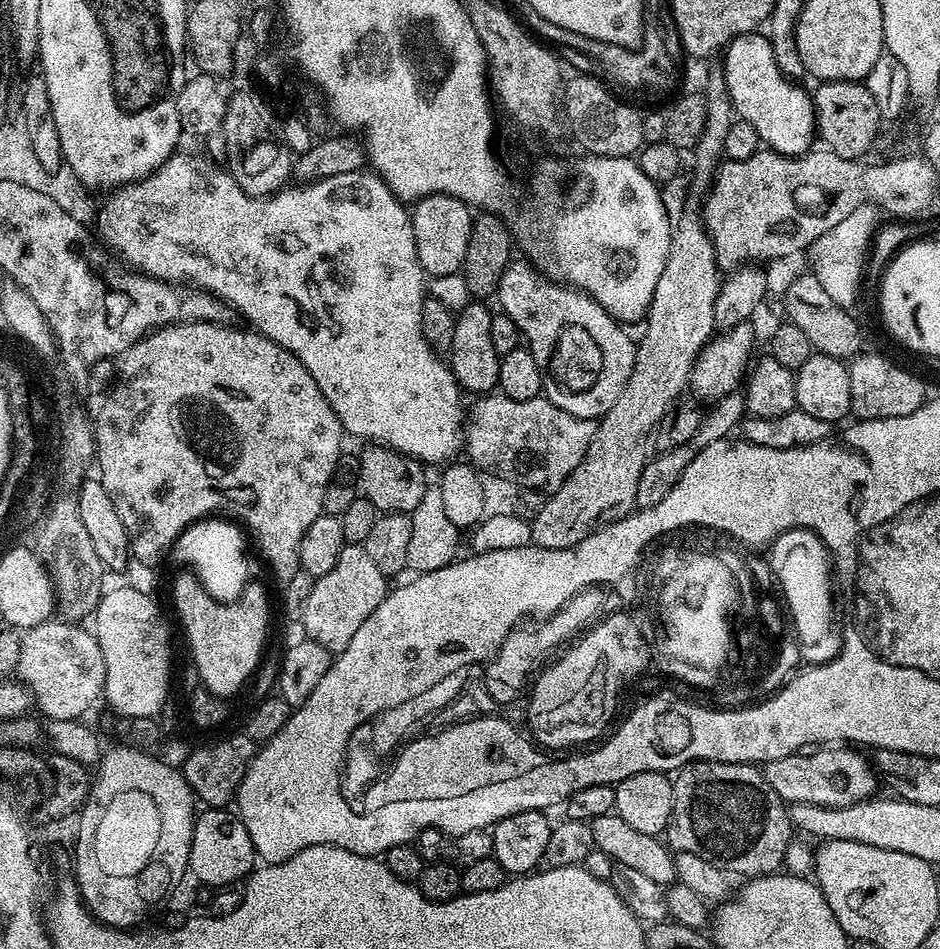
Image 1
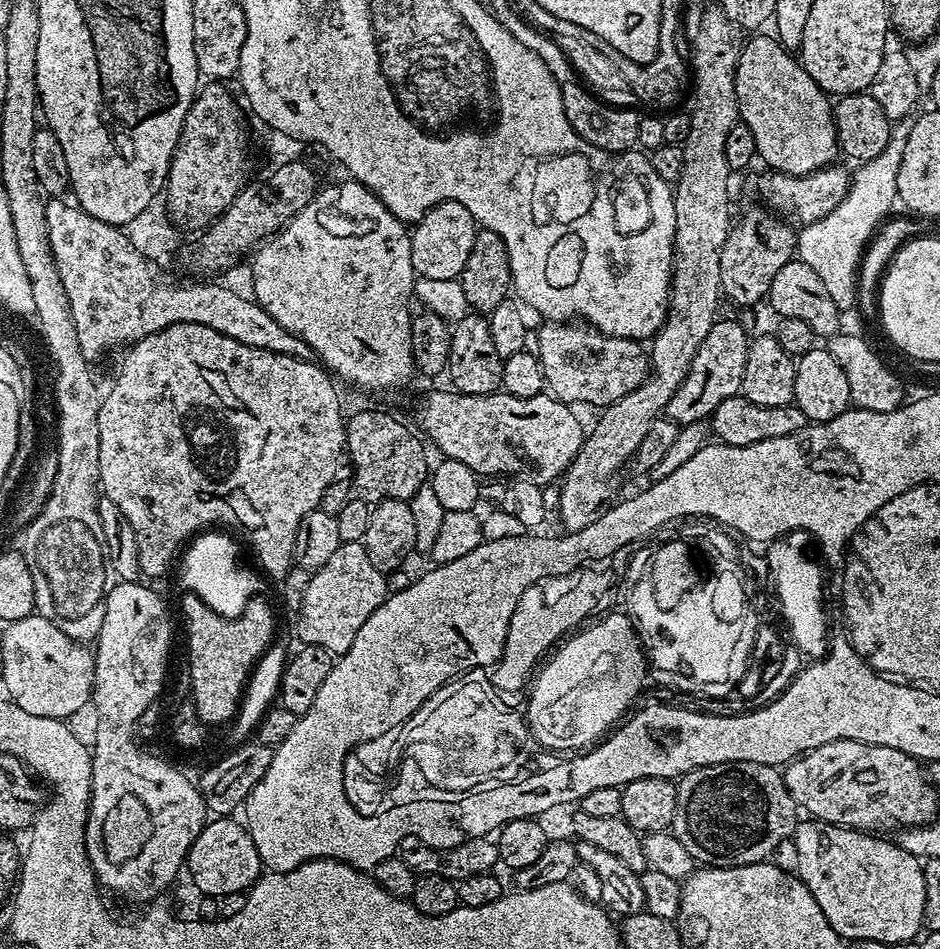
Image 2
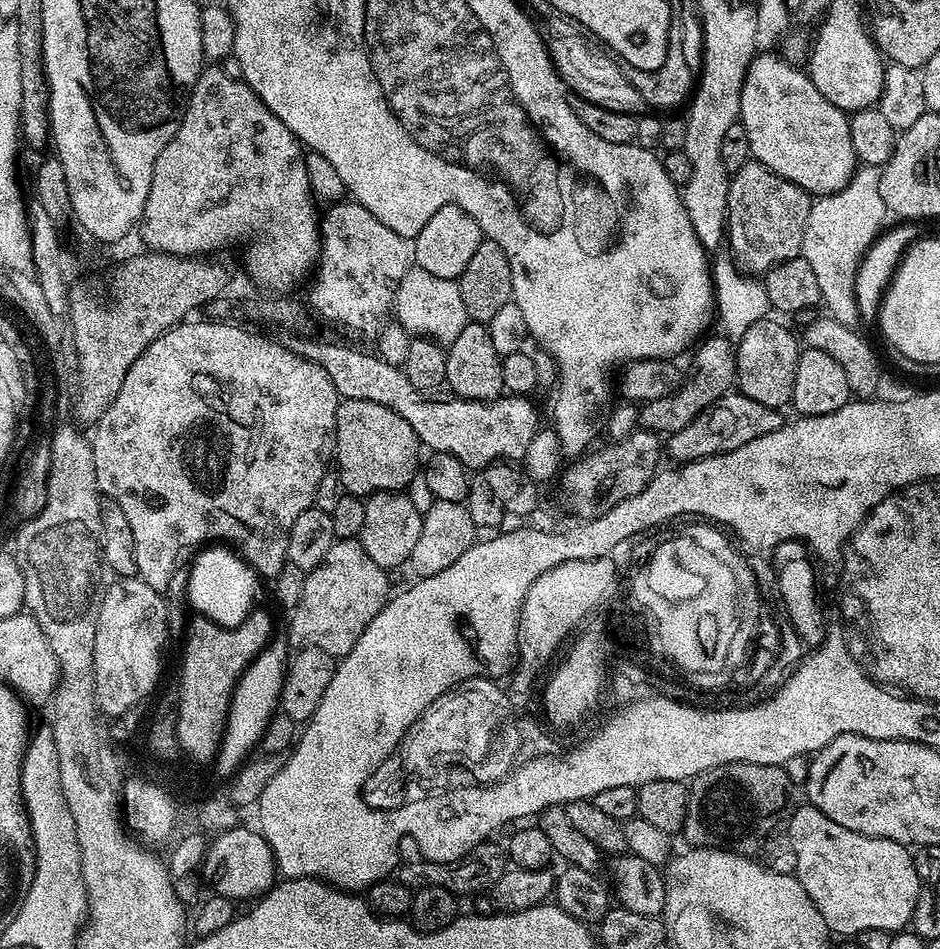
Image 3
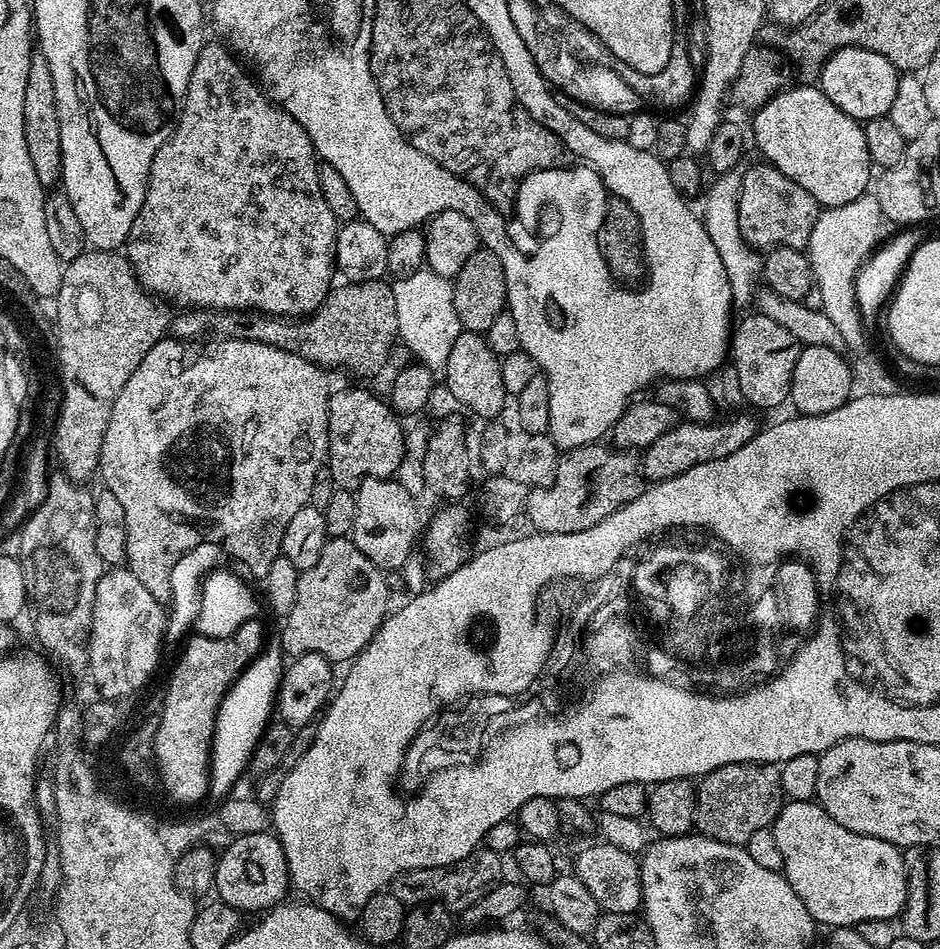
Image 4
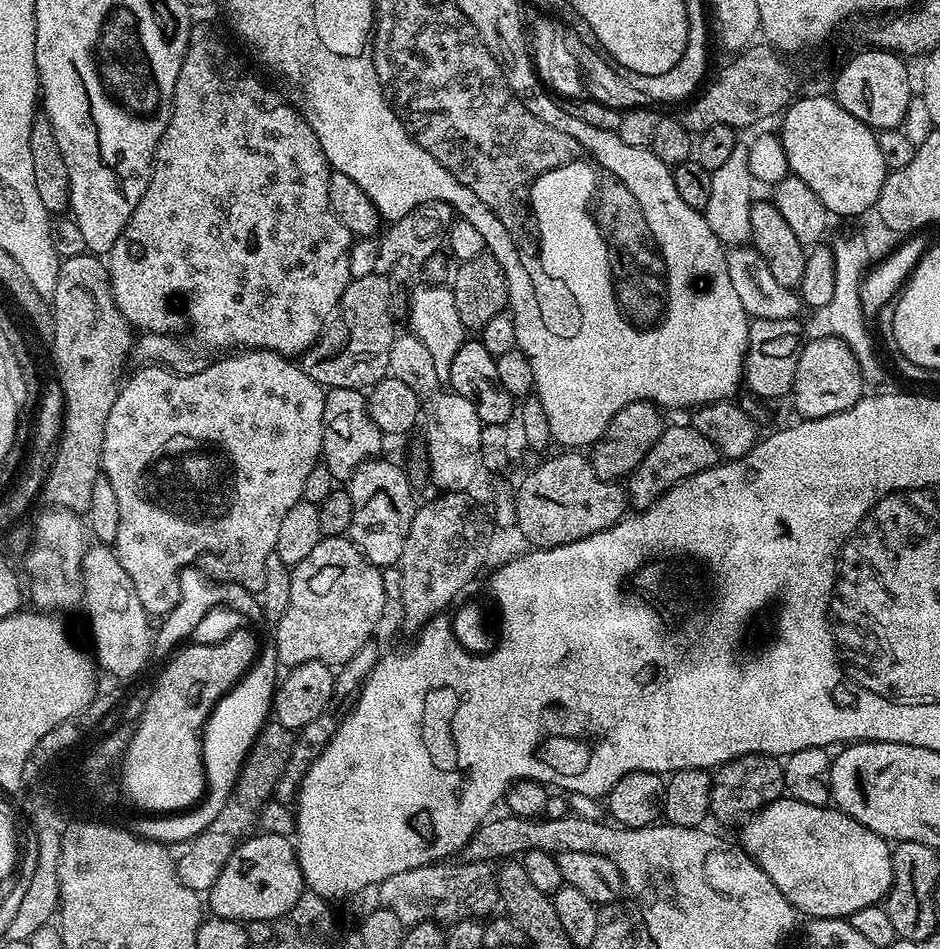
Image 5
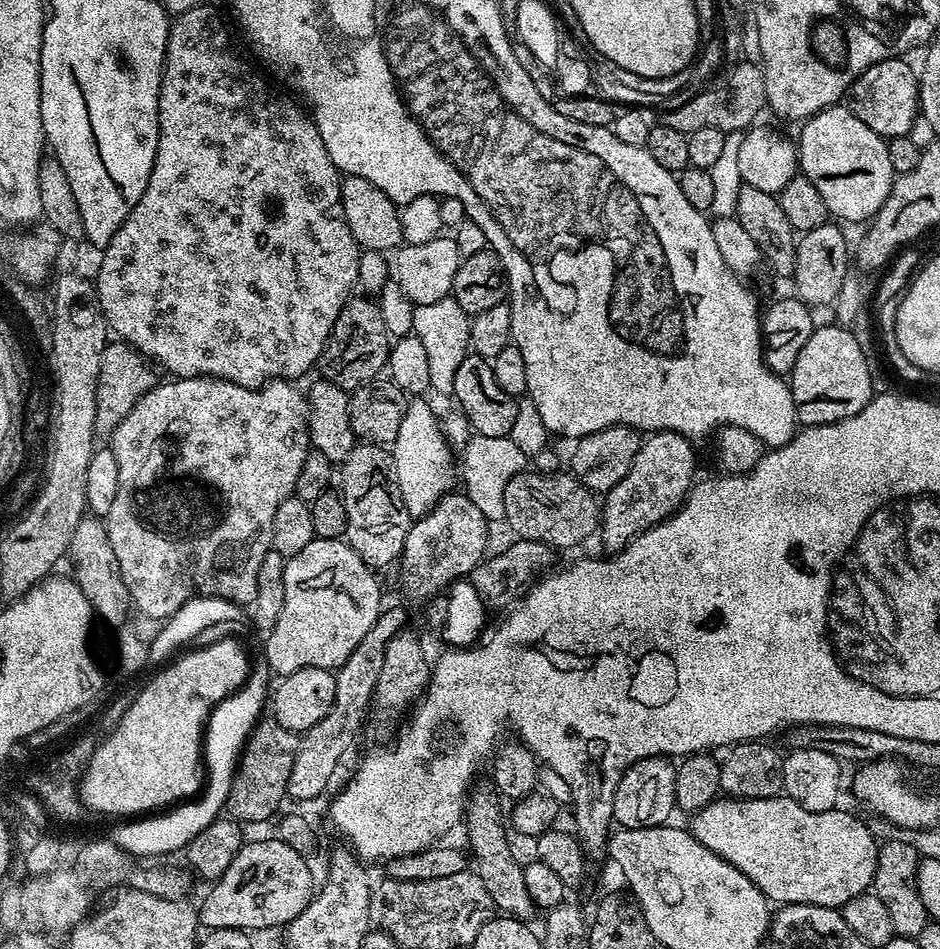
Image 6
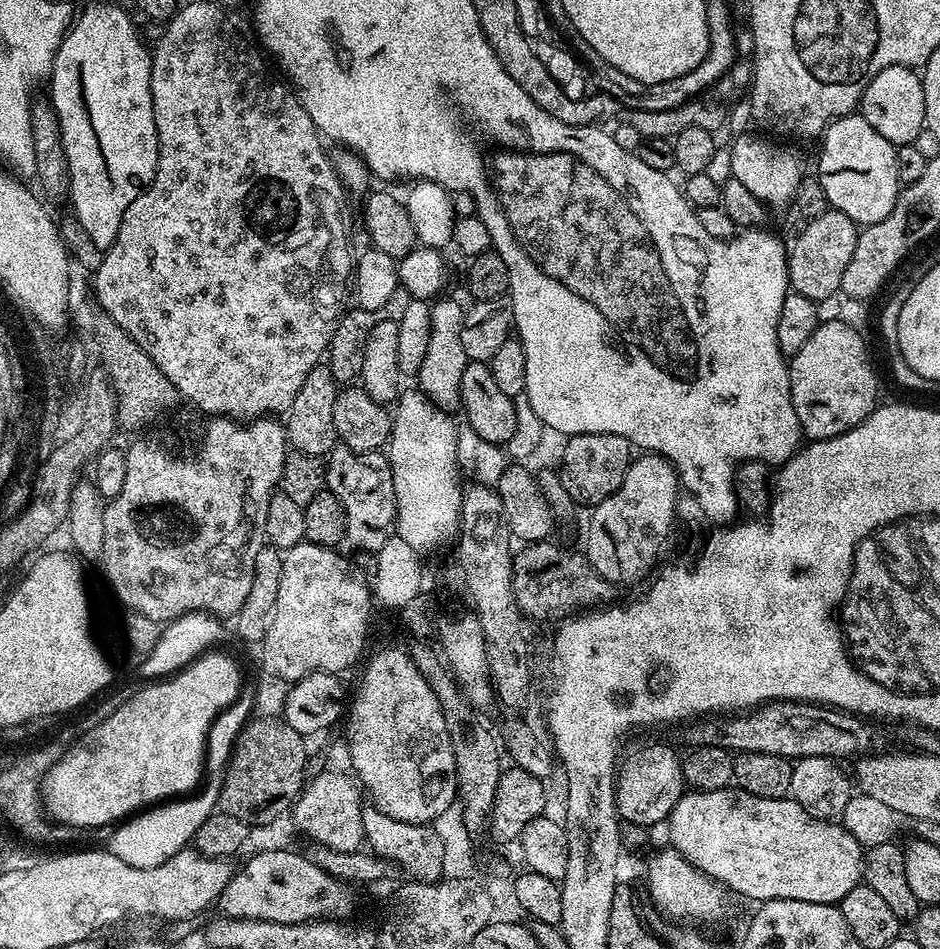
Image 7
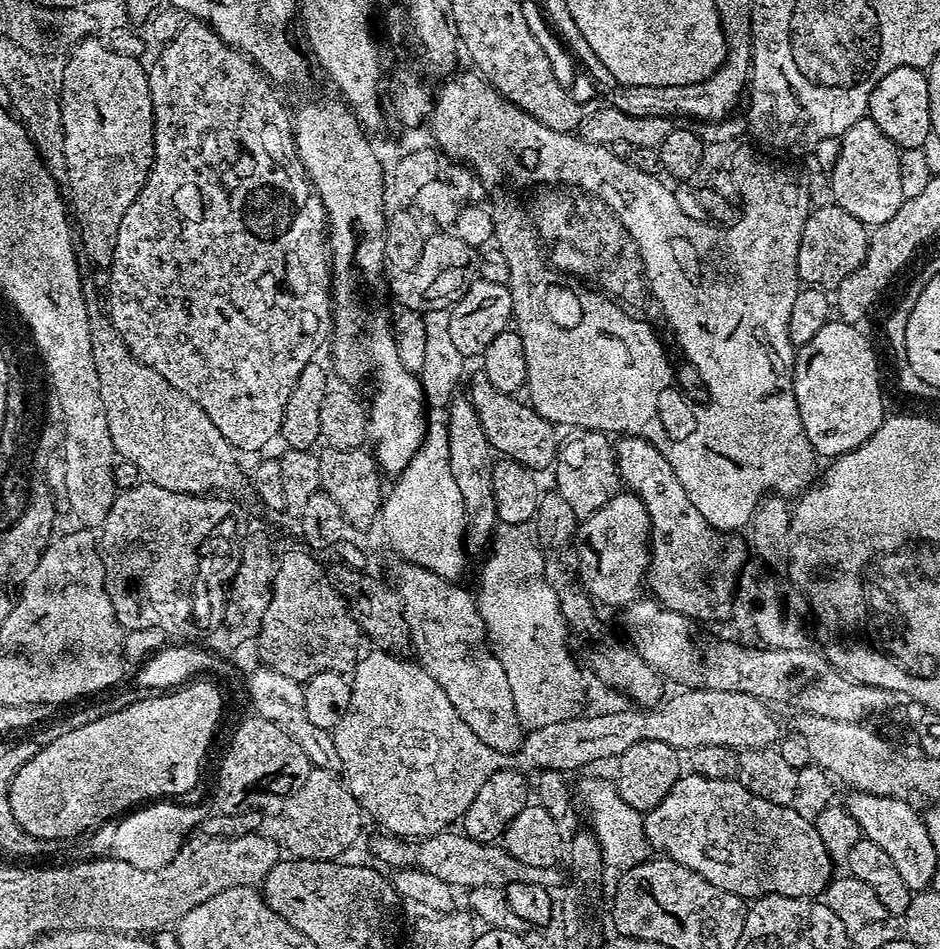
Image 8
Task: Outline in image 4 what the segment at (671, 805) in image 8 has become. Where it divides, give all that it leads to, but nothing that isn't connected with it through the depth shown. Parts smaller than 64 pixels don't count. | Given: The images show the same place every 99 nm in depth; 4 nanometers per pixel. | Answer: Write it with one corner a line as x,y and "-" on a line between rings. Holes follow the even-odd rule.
788,800
772,823
770,835
784,863
782,875
790,882
790,886
794,886
794,894
802,898
802,906
810,910
817,925
829,924
827,927
832,930
855,928
862,922
874,922
874,918
895,921
904,911
906,866
904,853
895,844
846,830
842,822
834,822
823,806
812,800

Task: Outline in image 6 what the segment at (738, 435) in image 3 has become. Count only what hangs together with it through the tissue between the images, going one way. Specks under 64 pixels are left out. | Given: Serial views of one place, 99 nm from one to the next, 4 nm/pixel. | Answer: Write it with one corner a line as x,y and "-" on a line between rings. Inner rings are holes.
654,432
641,443
638,454
634,454
634,462
630,462
630,470
626,470
626,478
611,488
602,500
598,537
609,548
609,553
619,552
639,532
667,520
684,503
697,479
696,452
692,444
689,437
677,432

